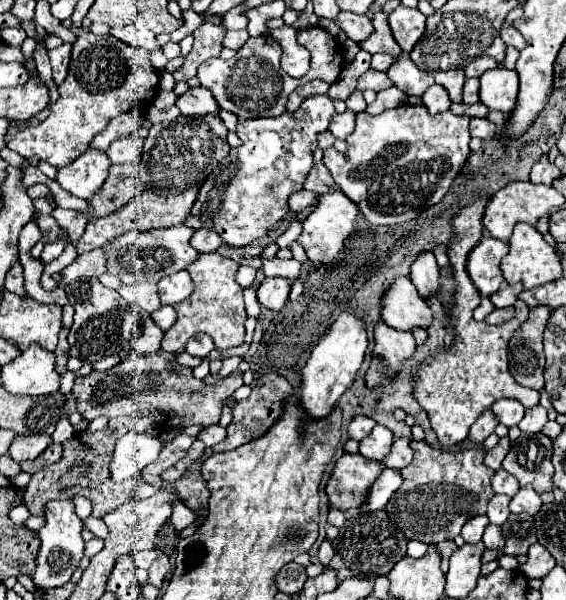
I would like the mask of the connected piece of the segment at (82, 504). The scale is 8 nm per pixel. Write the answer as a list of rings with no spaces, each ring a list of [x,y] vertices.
[[[76,495],[73,498],[73,502],[75,505],[75,512],[77,516],[81,519],[82,522],[91,514],[92,512],[92,504],[91,502],[79,495]]]

